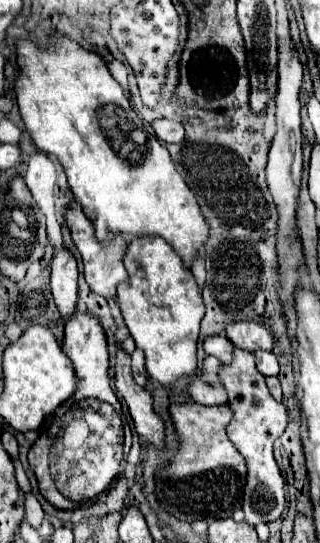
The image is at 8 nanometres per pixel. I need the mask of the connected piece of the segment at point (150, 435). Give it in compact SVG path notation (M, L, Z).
M117 340L117 354L115 354L115 388L123 396L129 406L129 414L135 422L135 430L147 442L157 448L163 448L165 428L163 420L153 412L153 398L151 394L141 388L131 376L131 358L123 350L123 344Z

